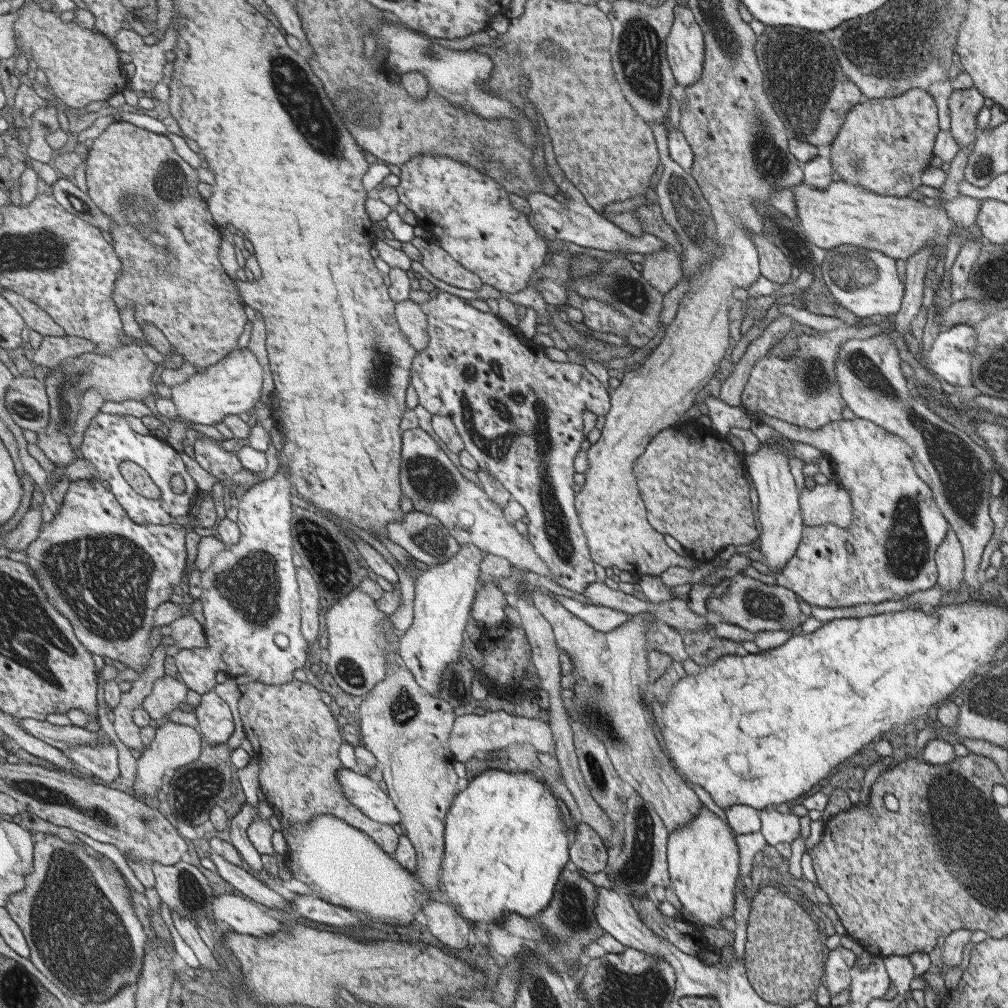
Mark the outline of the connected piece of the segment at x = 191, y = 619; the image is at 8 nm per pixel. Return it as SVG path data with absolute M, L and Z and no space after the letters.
M190 612L185 613L183 617L168 626L171 629L170 637L175 643L174 646L181 649L202 649L209 646L204 627L201 626L201 622L195 620L195 616L192 616Z

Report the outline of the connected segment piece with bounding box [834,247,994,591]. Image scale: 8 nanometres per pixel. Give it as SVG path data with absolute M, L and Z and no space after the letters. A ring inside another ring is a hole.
M925 247L906 258L905 284L901 310L895 313L895 332L899 336L871 336L865 340L849 339L843 343L838 356L837 373L839 392L846 406L857 418L869 420L903 438L915 452L912 461L918 476L931 488L935 504L942 515L950 522L962 548L963 573L962 582L967 590L980 588L981 572L979 564L981 552L993 532L993 522L987 514L991 501L990 484L993 460L985 450L969 440L952 423L939 418L933 411L911 393L905 374L901 371L898 358L899 342L909 330L911 319L921 306L922 288L926 263L935 248Z

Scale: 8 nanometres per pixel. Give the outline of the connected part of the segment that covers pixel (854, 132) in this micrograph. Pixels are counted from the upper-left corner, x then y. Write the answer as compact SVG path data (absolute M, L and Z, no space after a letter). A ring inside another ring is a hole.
M909 88L891 98L863 98L846 113L845 123L839 128L834 143L828 144L827 158L843 182L870 189L880 195L905 197L907 192L919 186L919 174L929 164L931 148L937 142L939 130L934 100L925 90Z

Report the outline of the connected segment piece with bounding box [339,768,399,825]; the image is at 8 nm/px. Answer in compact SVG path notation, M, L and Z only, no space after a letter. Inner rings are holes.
M351 769L339 772L339 782L343 784L345 795L365 816L381 824L397 824L399 812L391 800L381 792L373 779L367 774L356 773Z

